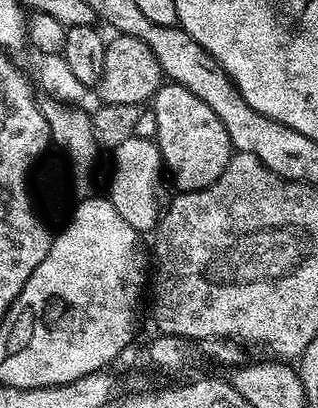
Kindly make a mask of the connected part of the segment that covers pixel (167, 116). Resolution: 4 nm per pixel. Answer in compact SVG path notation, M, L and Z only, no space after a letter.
M163 82L152 100L156 113L158 148L162 154L165 170L174 174L174 183L179 192L199 191L211 187L224 173L230 163L232 148L228 129L212 113L212 109L196 93L184 89L179 83Z

